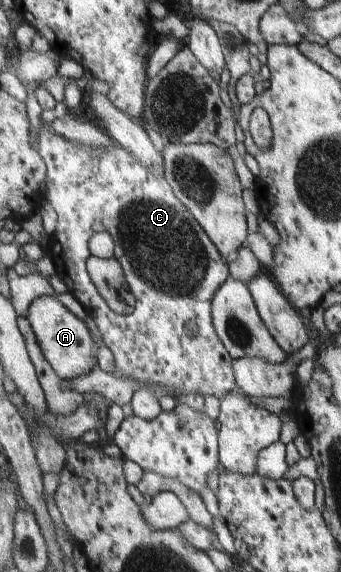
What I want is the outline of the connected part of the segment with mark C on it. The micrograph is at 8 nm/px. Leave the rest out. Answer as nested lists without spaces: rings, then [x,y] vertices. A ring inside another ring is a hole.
[[[40,123],[37,141],[30,138],[30,144],[46,162],[46,196],[58,214],[57,232],[52,237],[48,253],[52,255],[56,272],[66,283],[67,290],[80,302],[88,316],[94,318],[104,344],[113,351],[116,362],[114,375],[148,384],[163,384],[174,389],[174,396],[200,394],[223,400],[227,396],[225,394],[237,387],[237,382],[234,358],[214,327],[213,300],[215,293],[231,277],[229,262],[179,200],[165,174],[163,177],[153,175],[142,162],[119,145],[106,151],[95,151],[55,133],[50,124]],[[99,231],[110,232],[114,238],[114,257],[121,263],[125,278],[136,296],[136,307],[130,315],[116,313],[90,277],[87,268],[87,261],[92,257],[90,240]]]

